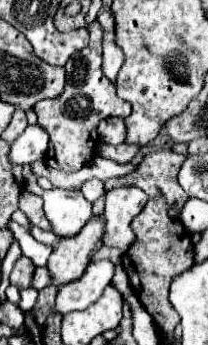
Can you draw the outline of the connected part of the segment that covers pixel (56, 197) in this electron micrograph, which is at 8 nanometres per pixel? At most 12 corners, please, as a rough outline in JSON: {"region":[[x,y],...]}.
{"region":[[22,167],[24,189],[44,199],[56,237],[76,237],[92,217],[82,191],[44,191]]}

